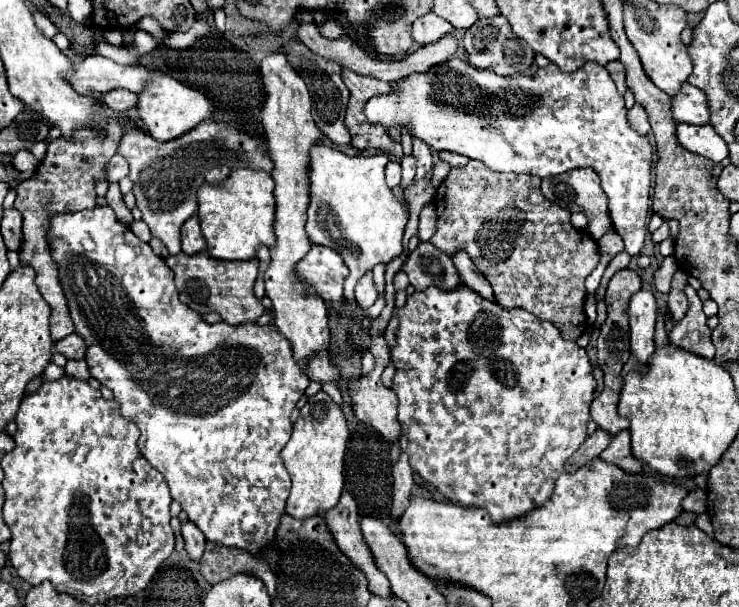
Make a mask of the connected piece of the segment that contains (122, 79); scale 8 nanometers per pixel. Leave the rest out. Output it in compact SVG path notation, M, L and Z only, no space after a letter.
M88 56L74 64L74 70L68 74L68 82L94 100L100 100L108 90L124 88L130 92L140 92L146 80L160 70L148 70L144 66L120 66L104 56Z

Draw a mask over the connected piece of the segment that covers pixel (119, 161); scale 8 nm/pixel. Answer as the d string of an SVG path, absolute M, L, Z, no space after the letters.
M114 154L108 164L108 182L118 182L128 174L128 162L122 154Z

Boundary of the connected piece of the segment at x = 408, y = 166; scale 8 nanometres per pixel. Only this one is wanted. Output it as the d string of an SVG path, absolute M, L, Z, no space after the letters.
M402 156L400 166L402 166L402 184L400 184L400 188L404 188L416 176L416 160L412 156Z

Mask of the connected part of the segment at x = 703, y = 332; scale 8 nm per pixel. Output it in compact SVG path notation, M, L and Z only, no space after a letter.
M690 298L688 314L674 324L670 332L670 342L702 358L714 358L714 344L710 340L710 330L706 326L700 298Z

